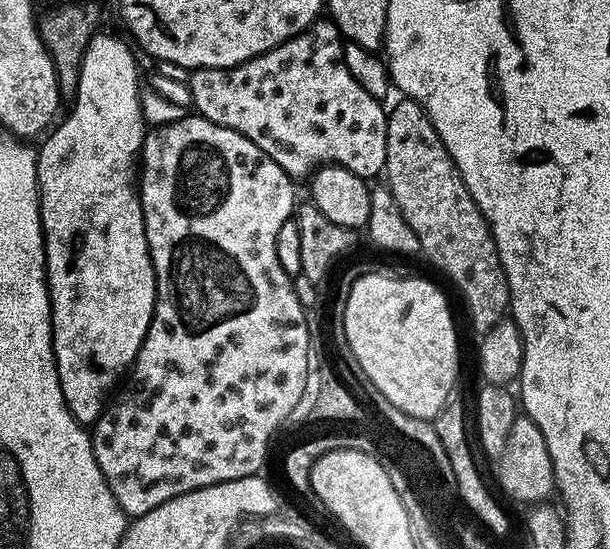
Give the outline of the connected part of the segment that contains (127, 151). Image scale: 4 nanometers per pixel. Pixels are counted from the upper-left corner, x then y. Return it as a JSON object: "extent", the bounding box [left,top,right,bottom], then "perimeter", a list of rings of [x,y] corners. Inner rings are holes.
{"extent":[36,33,156,425],"perimeter":[[[97,33],[89,41],[89,47],[81,62],[76,100],[71,104],[70,109],[72,112],[64,120],[61,118],[55,124],[54,130],[43,140],[45,143],[38,147],[36,180],[40,183],[40,226],[44,232],[44,266],[48,281],[48,296],[52,302],[52,348],[56,358],[58,381],[62,385],[62,397],[66,401],[70,413],[80,424],[91,425],[104,412],[110,392],[121,382],[122,376],[135,363],[136,355],[142,349],[144,338],[152,324],[152,315],[156,312],[156,274],[146,241],[144,214],[138,190],[138,160],[146,134],[144,111],[140,108],[140,71],[136,68],[135,53],[118,36]]]}

